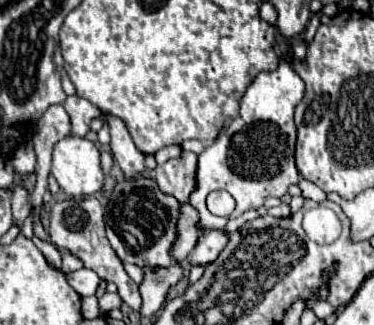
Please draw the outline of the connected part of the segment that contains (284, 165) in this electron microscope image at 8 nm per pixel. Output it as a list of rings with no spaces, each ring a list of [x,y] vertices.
[[[291,53],[281,55],[281,63],[275,71],[267,71],[267,73],[259,73],[255,77],[255,81],[247,87],[247,93],[241,99],[241,111],[239,115],[233,119],[233,123],[199,155],[199,169],[197,169],[197,189],[191,195],[191,205],[197,207],[199,215],[201,215],[201,229],[223,229],[225,223],[229,221],[229,217],[217,217],[213,215],[207,205],[205,205],[205,197],[211,191],[217,189],[225,189],[229,191],[229,195],[235,199],[237,207],[233,211],[233,217],[239,217],[241,213],[249,211],[249,209],[259,209],[263,205],[263,201],[269,197],[283,197],[287,193],[287,187],[291,183],[299,183],[299,171],[295,165],[295,141],[297,141],[297,129],[295,129],[295,121],[293,121],[293,111],[295,107],[301,103],[303,99],[303,91],[305,91],[305,83],[301,81],[301,77],[295,73],[293,69],[293,59]]]

